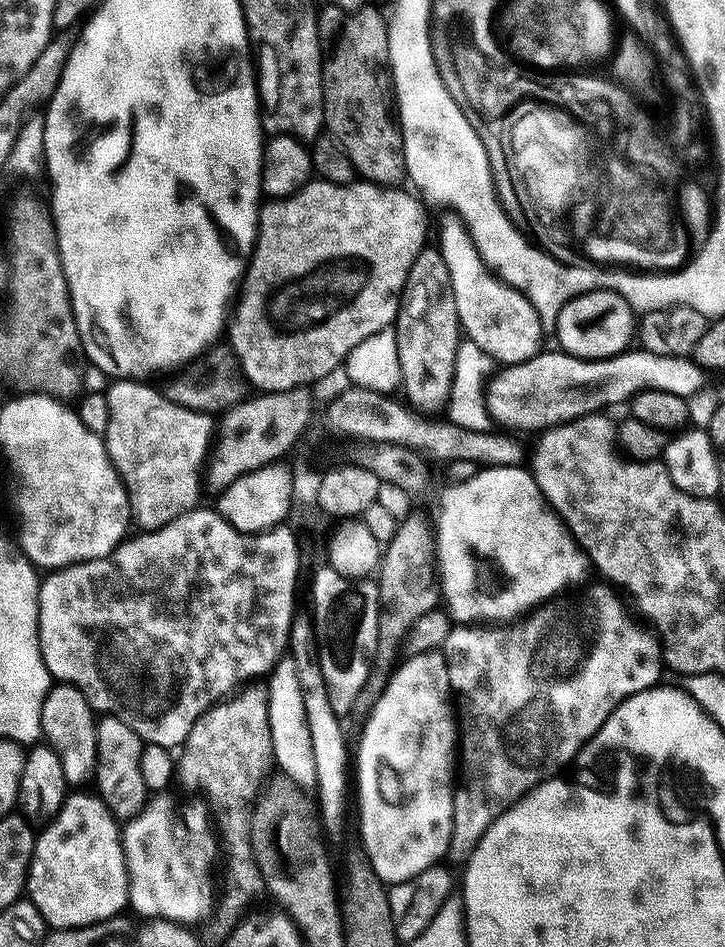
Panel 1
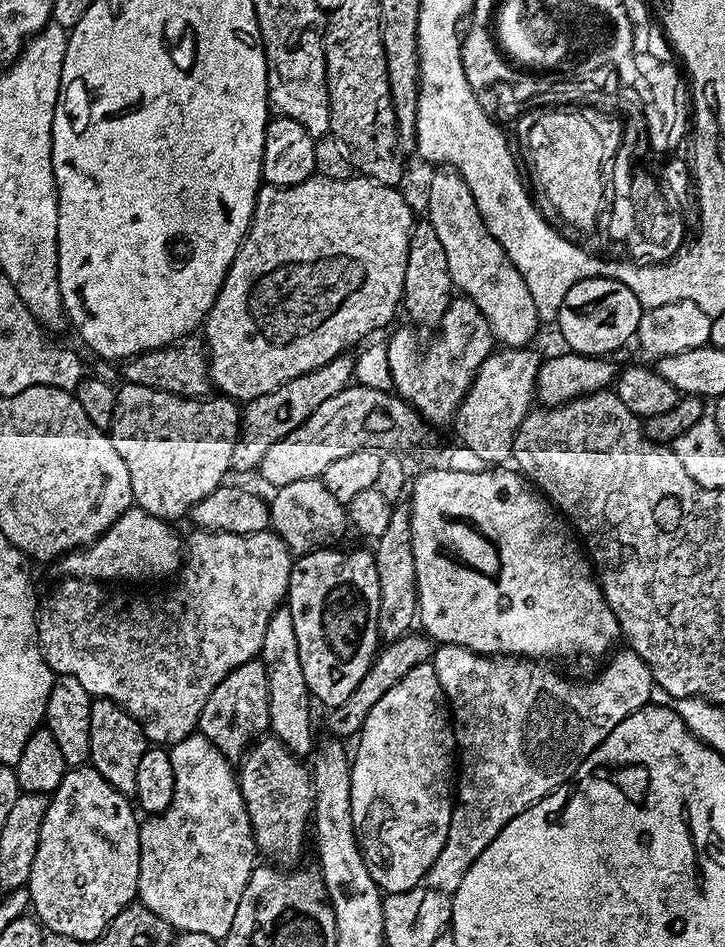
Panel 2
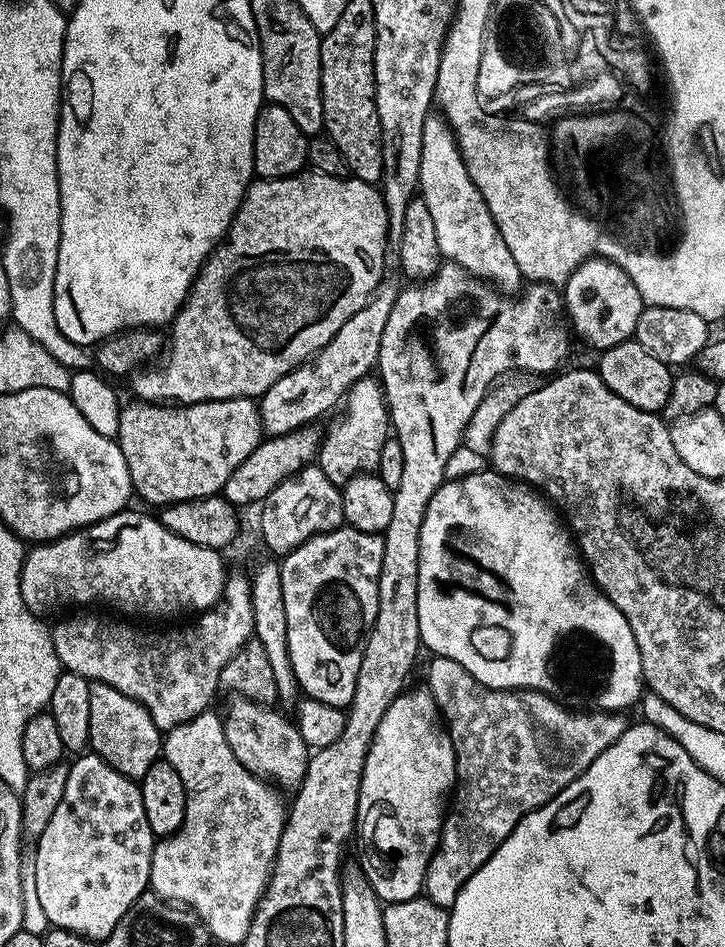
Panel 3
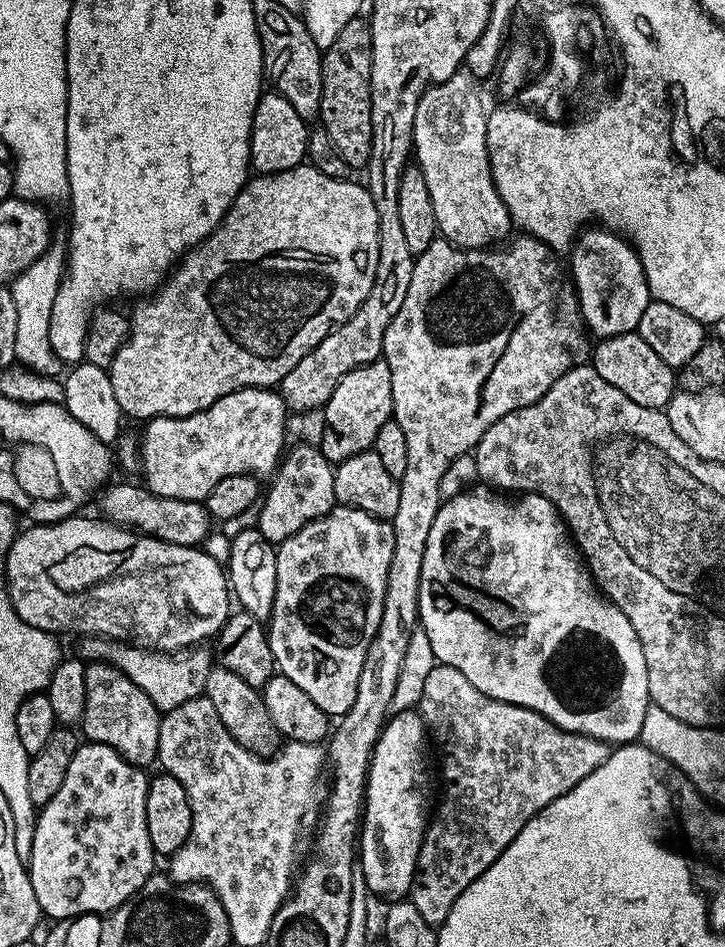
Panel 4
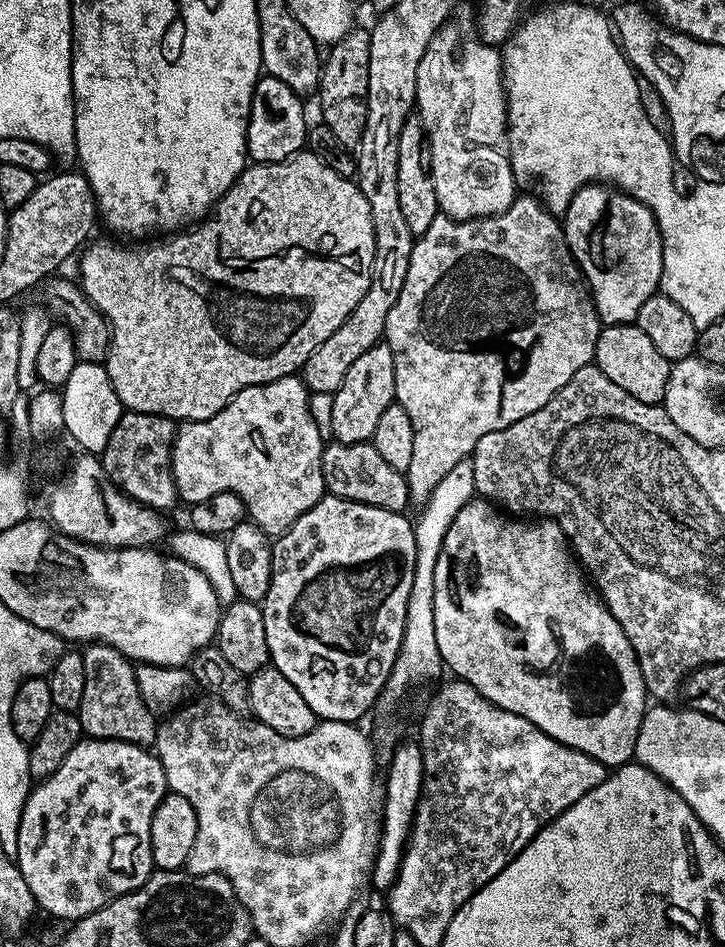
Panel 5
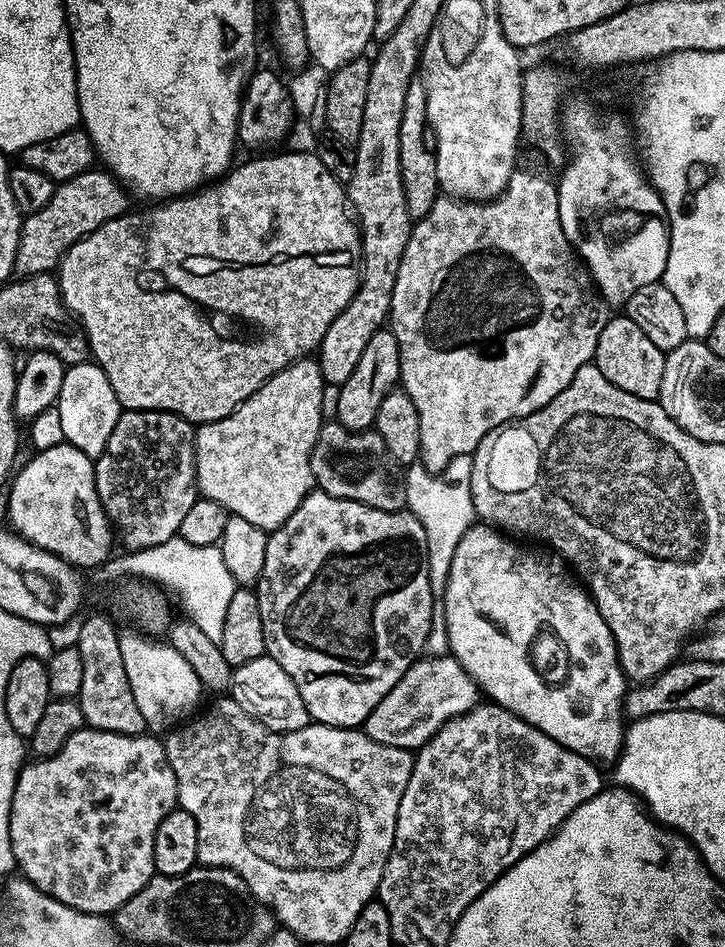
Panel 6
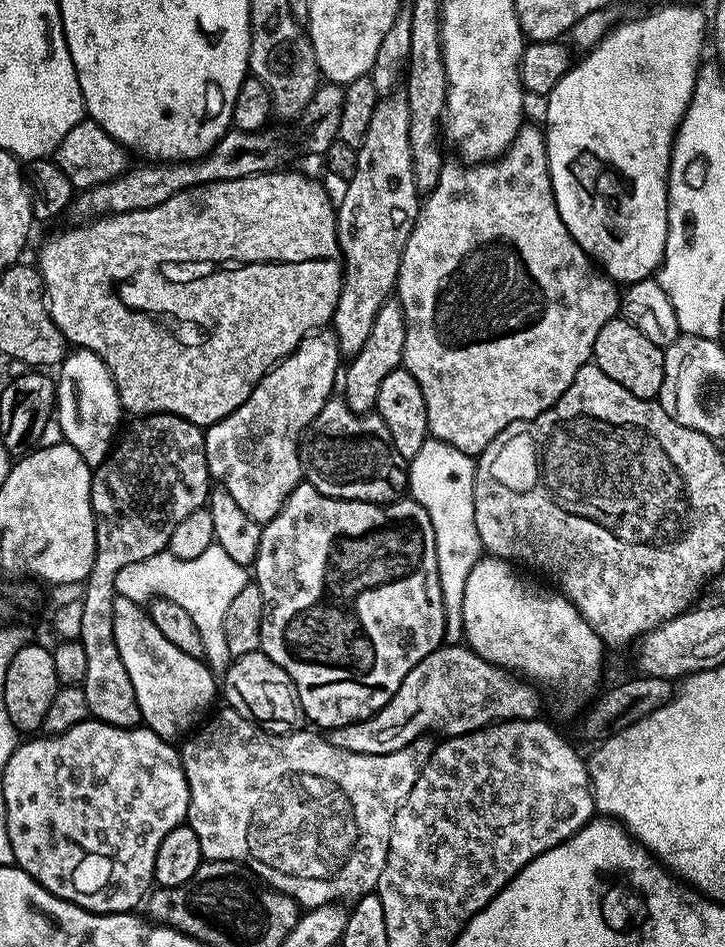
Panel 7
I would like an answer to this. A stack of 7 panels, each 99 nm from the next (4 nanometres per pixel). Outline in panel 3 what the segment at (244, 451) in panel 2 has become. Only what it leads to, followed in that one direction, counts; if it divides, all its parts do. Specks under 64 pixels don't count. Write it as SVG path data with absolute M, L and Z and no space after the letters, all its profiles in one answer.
M391 278L381 280L368 304L362 306L362 310L358 310L358 314L354 314L354 318L350 318L350 322L346 322L346 326L342 326L342 330L338 330L338 334L334 334L334 338L330 338L330 342L326 346L322 346L320 352L316 353L308 363L299 364L290 374L278 378L278 382L274 382L274 386L270 386L270 390L266 390L264 395L259 397L260 420L264 423L264 431L268 436L281 436L299 428L309 427L316 422L319 416L326 415L335 404L337 407L348 395L348 391L359 380L365 379L371 373L368 372L371 368L373 371L377 367L376 359L382 346L382 330L386 330L390 310L394 306L400 290L401 285L395 284Z

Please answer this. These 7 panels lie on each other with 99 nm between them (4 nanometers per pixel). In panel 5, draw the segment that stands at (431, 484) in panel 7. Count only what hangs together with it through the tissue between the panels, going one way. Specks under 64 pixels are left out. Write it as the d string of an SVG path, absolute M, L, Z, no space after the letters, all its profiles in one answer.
M471 459L458 462L458 466L450 469L450 474L434 486L434 494L419 509L420 517L415 517L416 529L416 565L414 566L414 586L410 588L410 602L406 612L406 630L402 638L402 646L398 650L398 658L388 675L388 683L374 705L375 711L381 712L380 728L374 732L374 740L381 749L391 749L397 743L398 737L392 728L392 716L400 699L411 690L415 684L424 684L435 678L439 672L445 671L442 654L438 654L438 637L434 634L434 566L438 566L438 554L442 550L442 538L446 538L446 530L450 530L450 522L454 522L454 514L466 506L477 495L474 486L474 466Z

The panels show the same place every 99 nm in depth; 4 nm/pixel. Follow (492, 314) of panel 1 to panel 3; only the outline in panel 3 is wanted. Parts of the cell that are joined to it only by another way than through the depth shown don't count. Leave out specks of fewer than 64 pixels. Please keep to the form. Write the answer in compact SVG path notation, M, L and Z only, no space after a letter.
M440 114L428 115L422 130L422 170L418 192L434 218L438 250L445 261L462 266L505 294L521 291L522 277L514 262L514 254L510 254L506 242L502 242L502 234L478 186L472 181L456 133Z

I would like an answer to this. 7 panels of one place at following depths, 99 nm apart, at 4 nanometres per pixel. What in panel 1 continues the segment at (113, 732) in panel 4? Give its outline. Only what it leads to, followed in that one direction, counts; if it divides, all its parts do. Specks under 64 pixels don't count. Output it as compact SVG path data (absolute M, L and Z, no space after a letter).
M101 715L96 722L95 791L117 820L127 822L137 816L150 799L148 787L142 782L142 750L145 741L117 716Z

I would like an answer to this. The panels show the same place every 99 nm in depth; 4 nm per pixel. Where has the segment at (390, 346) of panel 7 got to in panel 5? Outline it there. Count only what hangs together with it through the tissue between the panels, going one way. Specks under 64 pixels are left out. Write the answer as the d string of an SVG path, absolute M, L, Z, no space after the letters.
M381 342L357 358L354 366L346 370L346 378L340 389L331 393L332 409L328 412L328 424L332 427L331 439L337 444L369 443L378 426L378 417L395 399L394 354L386 342Z

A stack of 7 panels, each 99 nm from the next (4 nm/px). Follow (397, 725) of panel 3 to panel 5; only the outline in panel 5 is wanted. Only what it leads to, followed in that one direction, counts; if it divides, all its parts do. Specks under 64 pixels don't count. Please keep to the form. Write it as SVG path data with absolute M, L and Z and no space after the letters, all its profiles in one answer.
M419 743L395 745L391 753L392 761L388 764L388 781L382 784L382 823L380 826L380 849L376 851L376 864L370 877L371 887L387 890L396 881L400 863L408 836L412 832L412 820L416 816L416 807L424 786L424 756Z

